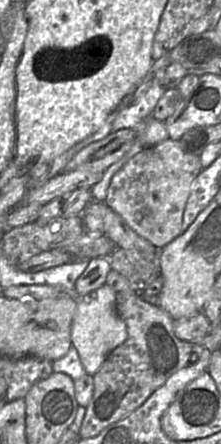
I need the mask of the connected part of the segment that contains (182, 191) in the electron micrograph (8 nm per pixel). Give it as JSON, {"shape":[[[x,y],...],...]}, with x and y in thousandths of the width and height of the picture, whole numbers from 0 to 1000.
{"shape":[[[760,311],[710,327],[647,333],[561,369],[502,403],[475,457],[520,480],[538,482],[629,532],[661,538],[710,561],[733,561],[824,527],[828,480],[864,417],[910,383],[905,351],[833,340],[810,315]]]}

